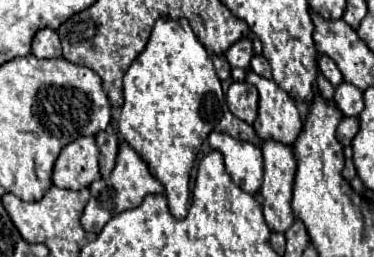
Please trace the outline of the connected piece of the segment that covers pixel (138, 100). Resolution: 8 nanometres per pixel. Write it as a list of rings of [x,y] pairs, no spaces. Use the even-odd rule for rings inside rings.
[[[161,17],[155,21],[151,37],[139,57],[129,65],[123,77],[125,103],[119,117],[119,135],[129,147],[147,163],[151,175],[165,187],[165,197],[169,203],[169,213],[175,219],[187,215],[189,203],[189,175],[195,165],[201,143],[215,129],[225,111],[225,95],[221,91],[221,81],[213,69],[213,61],[197,35],[193,33],[187,19],[169,19]]]

